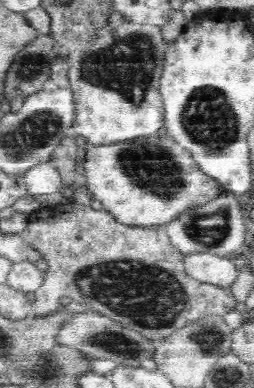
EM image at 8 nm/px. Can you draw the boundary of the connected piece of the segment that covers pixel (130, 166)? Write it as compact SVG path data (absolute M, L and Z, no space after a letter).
M140 136L138 139L130 139L126 142L128 144L88 147L83 165L84 189L92 199L101 202L103 208L123 224L140 227L165 226L176 220L180 213L210 203L226 192L223 190L223 181L204 172L192 153L182 144L178 144L172 136L144 136L144 138Z

